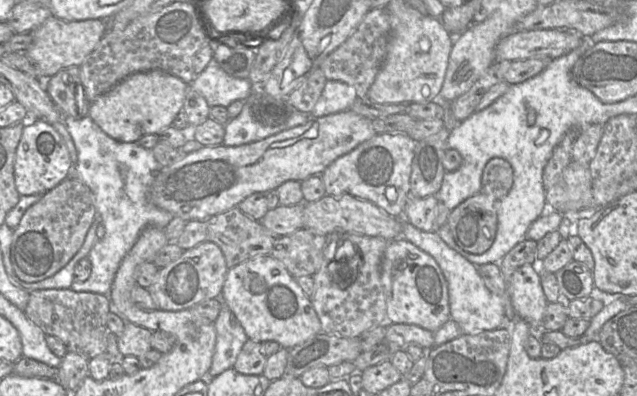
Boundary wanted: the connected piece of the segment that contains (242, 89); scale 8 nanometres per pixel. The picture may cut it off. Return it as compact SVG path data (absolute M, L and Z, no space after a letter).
M214 58L188 85L206 99L209 107L226 108L236 100L246 101L255 87L248 78L234 78L227 74Z

